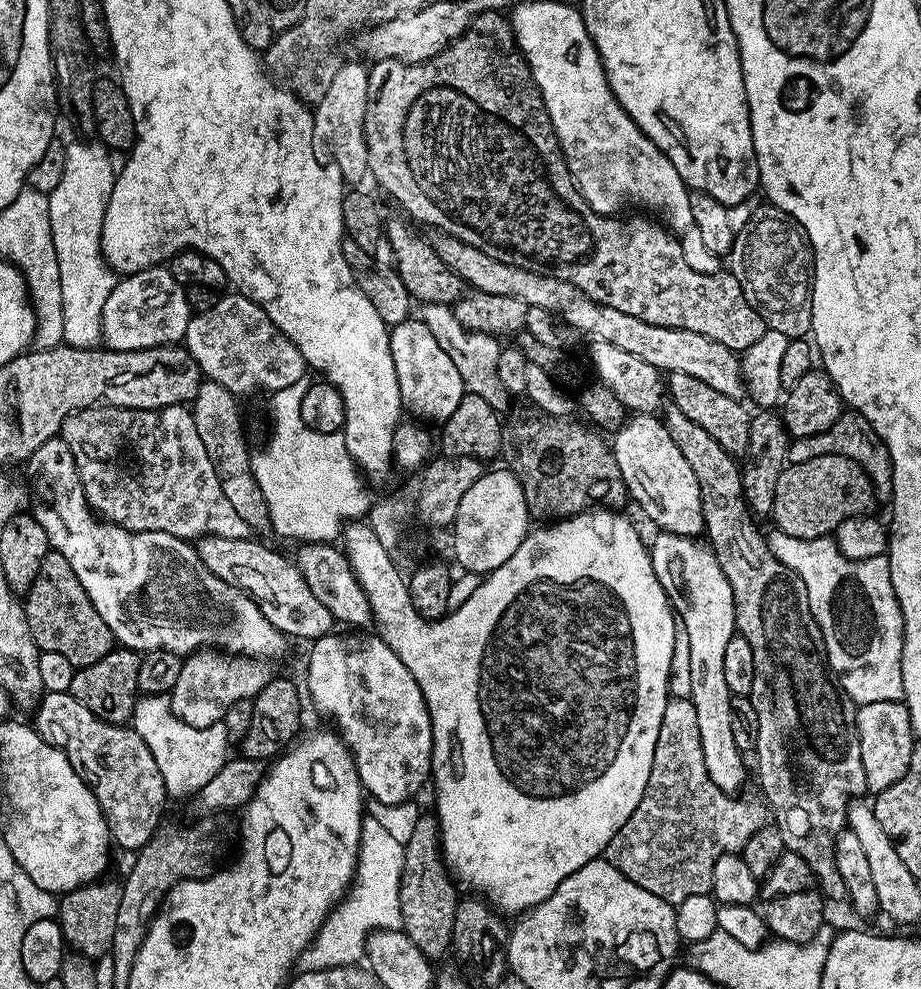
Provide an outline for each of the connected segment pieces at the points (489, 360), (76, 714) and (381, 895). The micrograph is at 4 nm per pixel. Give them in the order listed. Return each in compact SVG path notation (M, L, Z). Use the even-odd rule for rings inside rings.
M426 304L419 309L419 319L434 334L434 339L438 341L438 346L450 354L450 362L458 369L458 374L462 374L462 382L465 389L490 402L493 408L504 410L508 404L508 392L504 389L504 384L500 381L500 344L501 341L495 336L487 336L481 332L470 332L458 322L455 311L446 304Z
M45 692L35 711L34 727L41 738L50 740L64 749L70 766L83 776L96 796L98 806L104 811L109 837L129 854L135 853L161 827L160 815L164 800L169 799L164 788L162 770L154 762L149 741L144 740L132 726L111 724L98 719L71 692Z
M367 815L361 819L360 851L357 854L354 881L332 910L323 925L296 961L300 972L330 968L348 968L360 961L367 951L367 939L373 931L402 927L400 884L405 861L404 844L393 839L377 820Z

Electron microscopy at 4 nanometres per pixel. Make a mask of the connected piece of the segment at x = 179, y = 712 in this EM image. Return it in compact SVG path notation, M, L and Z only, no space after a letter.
M197 650L184 660L182 674L174 682L170 693L170 711L180 720L192 724L195 728L208 728L223 721L225 714L240 699L253 699L273 679L274 672L267 668L265 661L245 654L225 654L220 650Z

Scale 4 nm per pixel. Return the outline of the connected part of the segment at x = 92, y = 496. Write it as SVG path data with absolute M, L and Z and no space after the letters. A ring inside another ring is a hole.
M175 404L169 408L157 408L156 410L142 410L141 408L114 408L111 406L93 406L82 408L79 412L72 413L64 420L62 439L68 447L68 456L73 460L74 469L80 475L79 485L83 491L88 505L94 509L105 521L121 524L131 532L169 532L177 538L199 538L207 534L225 536L226 538L238 538L247 540L250 529L242 518L230 506L226 494L222 494L220 475L214 470L214 462L210 462L210 454L206 454L206 446L202 446L202 438L198 438L198 426L194 426L194 418L191 411L185 405Z

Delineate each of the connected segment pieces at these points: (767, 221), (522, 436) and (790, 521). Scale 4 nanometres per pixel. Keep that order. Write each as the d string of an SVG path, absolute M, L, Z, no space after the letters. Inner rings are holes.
M767 202L761 204L761 208L752 208L752 216L736 232L736 241L731 250L731 255L736 256L735 271L744 286L745 296L759 309L760 317L768 328L778 330L778 334L786 334L790 338L804 338L812 331L814 257L800 225L781 208L775 208Z
M539 418L540 420L520 420L517 424L503 425L500 433L500 452L508 471L513 472L522 486L526 498L528 515L536 522L555 522L561 518L576 516L580 512L596 509L624 510L630 504L628 487L624 485L622 470L614 458L611 447L599 431L591 427L583 428L572 418Z
M822 454L818 458L810 458L801 464L788 464L782 474L778 474L778 486L774 486L774 502L770 519L776 523L779 531L803 540L818 540L835 533L836 527L853 514L864 514L876 504L876 492L872 489L872 480L868 477L865 465L842 454Z

